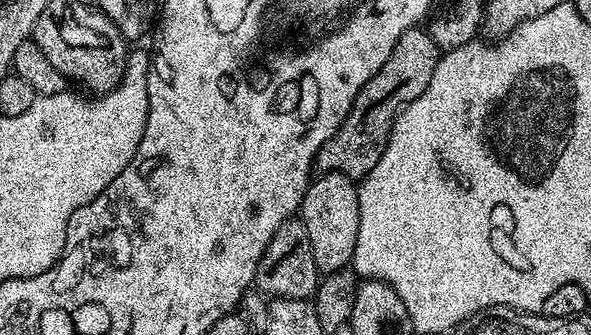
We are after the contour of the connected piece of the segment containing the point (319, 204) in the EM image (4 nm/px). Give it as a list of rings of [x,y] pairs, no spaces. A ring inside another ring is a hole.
[[[332,170],[318,175],[309,185],[309,195],[303,205],[303,219],[315,246],[315,258],[325,270],[341,270],[352,265],[355,246],[359,238],[358,185],[354,177]]]

